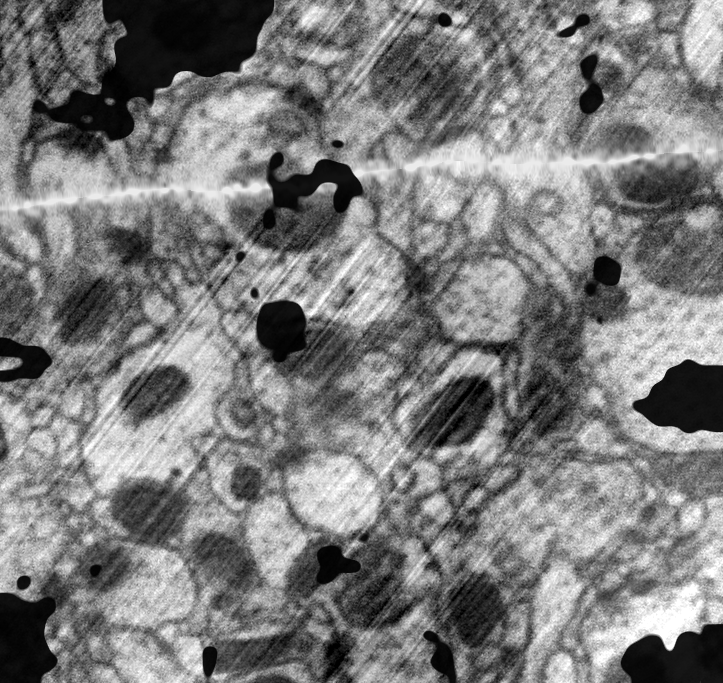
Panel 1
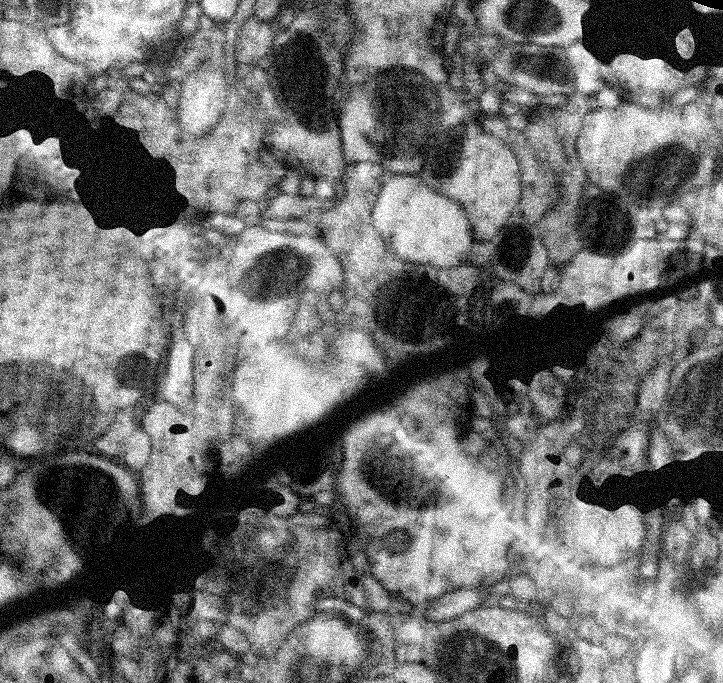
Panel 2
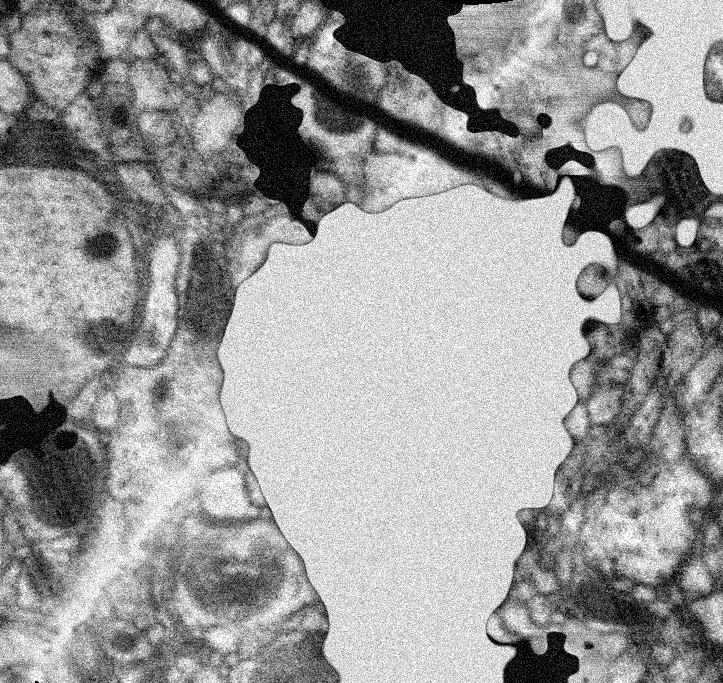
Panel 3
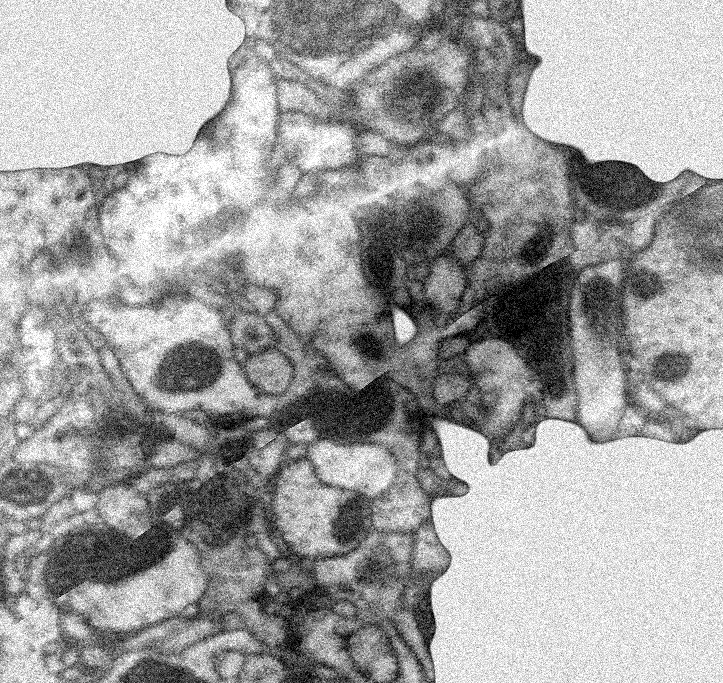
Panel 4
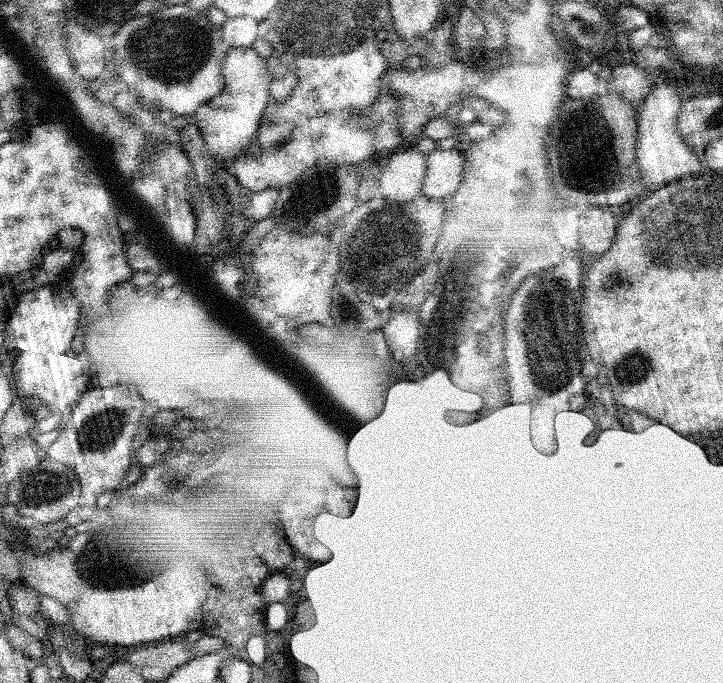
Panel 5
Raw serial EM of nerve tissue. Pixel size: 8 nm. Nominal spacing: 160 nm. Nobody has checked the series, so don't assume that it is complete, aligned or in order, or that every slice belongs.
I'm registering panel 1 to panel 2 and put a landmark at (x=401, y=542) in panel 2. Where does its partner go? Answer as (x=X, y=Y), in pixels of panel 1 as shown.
(x=273, y=128)

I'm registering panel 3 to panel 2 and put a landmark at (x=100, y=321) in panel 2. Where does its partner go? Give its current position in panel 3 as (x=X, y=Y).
(x=86, y=282)

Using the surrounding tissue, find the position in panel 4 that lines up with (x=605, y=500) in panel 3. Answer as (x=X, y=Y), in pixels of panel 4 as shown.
(x=69, y=223)

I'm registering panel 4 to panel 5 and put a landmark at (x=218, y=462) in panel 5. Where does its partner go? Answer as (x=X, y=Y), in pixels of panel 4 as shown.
(x=185, y=469)

